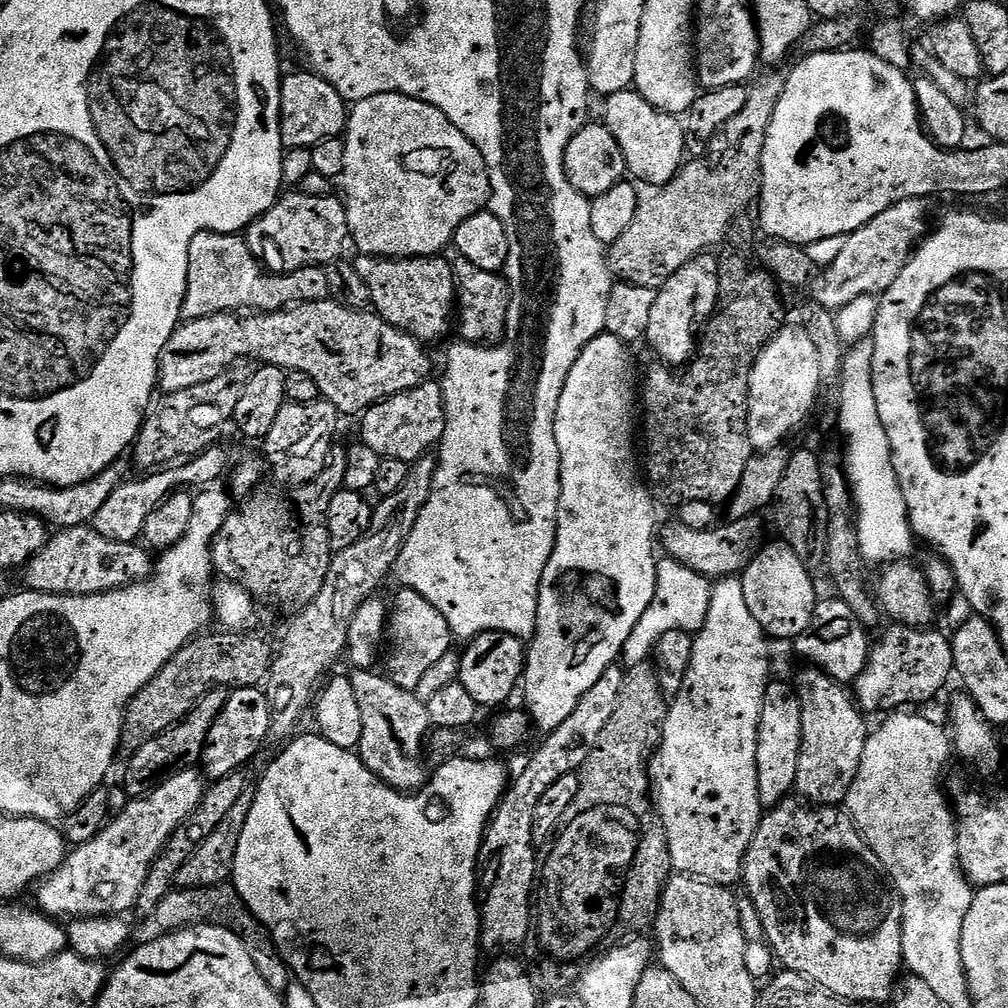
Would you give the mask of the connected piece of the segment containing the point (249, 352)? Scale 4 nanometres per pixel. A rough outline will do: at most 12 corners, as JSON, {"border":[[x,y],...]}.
{"border":[[329,298],[181,323],[158,388],[237,362],[363,414],[431,377],[425,345]]}

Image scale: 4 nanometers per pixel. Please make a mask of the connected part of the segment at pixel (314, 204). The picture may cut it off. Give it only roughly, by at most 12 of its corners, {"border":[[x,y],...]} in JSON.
{"border":[[281,195],[254,224],[267,267],[337,263],[350,240],[335,195]]}

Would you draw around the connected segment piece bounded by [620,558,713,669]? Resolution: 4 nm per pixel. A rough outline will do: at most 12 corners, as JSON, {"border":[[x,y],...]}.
{"border":[[671,558],[621,652],[645,664],[670,631],[700,632],[713,583]]}

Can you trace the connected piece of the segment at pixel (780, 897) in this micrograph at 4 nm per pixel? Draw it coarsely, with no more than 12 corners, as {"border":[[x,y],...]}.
{"border":[[847,811],[763,813],[743,887],[772,955],[891,1001],[901,909]]}

